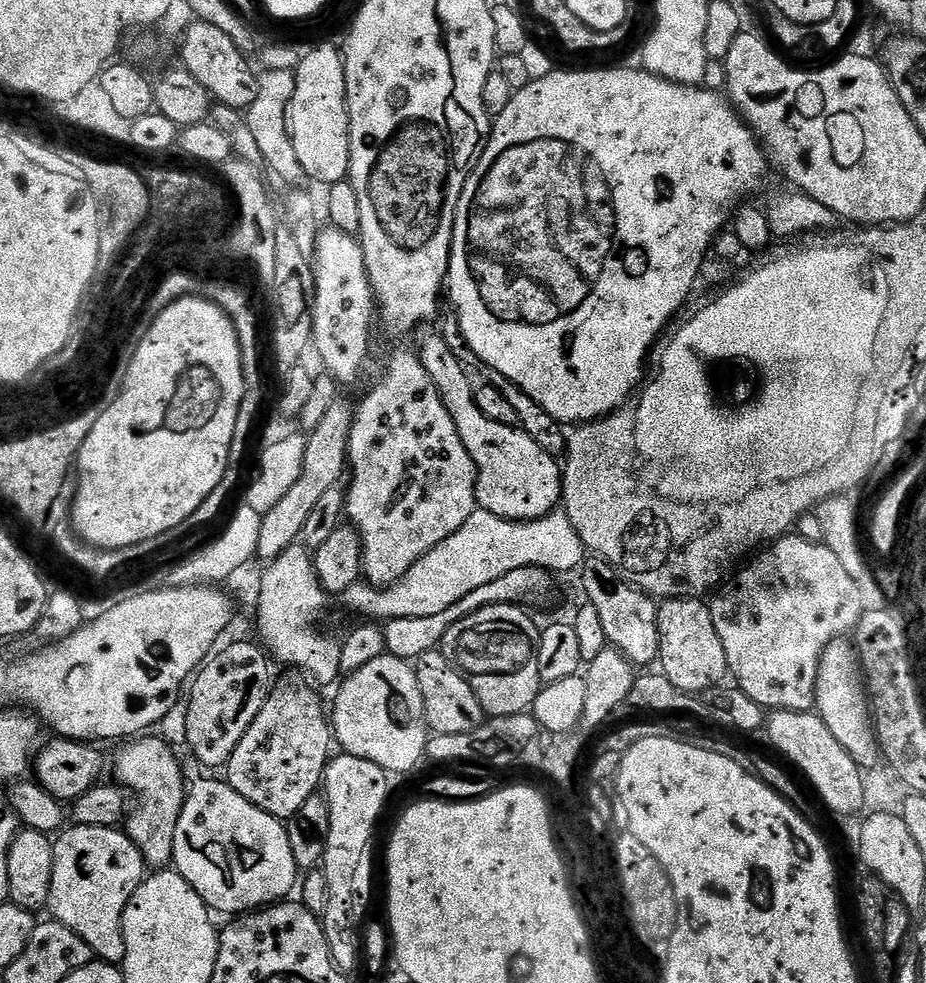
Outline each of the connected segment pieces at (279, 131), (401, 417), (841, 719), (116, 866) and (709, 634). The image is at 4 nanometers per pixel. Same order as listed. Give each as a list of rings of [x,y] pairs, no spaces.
[[[270,70],[259,73],[260,85],[258,98],[246,110],[246,117],[251,133],[258,142],[259,149],[265,159],[267,167],[280,180],[285,180],[288,186],[300,186],[305,183],[306,177],[302,170],[302,162],[298,162],[298,154],[294,151],[294,142],[290,142],[288,133],[288,107],[290,98],[294,98],[296,85],[295,71]]]
[[[415,351],[394,353],[389,358],[388,365],[385,366],[384,373],[380,376],[380,381],[361,398],[360,405],[358,403],[355,405],[352,429],[348,439],[348,468],[350,469],[350,479],[346,484],[346,516],[351,527],[355,528],[356,533],[359,534],[360,541],[364,543],[363,579],[367,583],[376,585],[377,588],[389,588],[391,584],[400,581],[406,574],[406,570],[410,570],[410,566],[414,566],[414,562],[418,562],[418,558],[422,558],[427,552],[434,550],[434,546],[446,542],[446,538],[450,538],[450,534],[454,534],[454,530],[458,530],[458,526],[462,526],[462,522],[466,522],[466,518],[470,518],[470,514],[478,507],[474,458],[470,458],[466,446],[462,446],[462,438],[458,438],[458,429],[454,426],[454,418],[450,418],[450,410],[446,410],[446,406],[438,394],[438,386],[434,386],[434,382],[430,382],[430,374],[426,374],[419,355]]]
[[[848,638],[832,640],[830,646],[826,646],[818,666],[814,711],[822,718],[822,722],[826,722],[826,730],[830,730],[834,738],[838,738],[842,750],[846,750],[846,754],[854,758],[861,770],[869,770],[881,763],[882,753],[876,743],[876,726],[869,703],[864,697],[860,697],[859,660],[855,657],[855,648],[855,643]]]
[[[68,826],[55,837],[52,845],[54,850],[54,870],[50,882],[50,894],[46,905],[51,919],[62,922],[78,934],[90,946],[93,957],[103,963],[123,965],[126,954],[126,942],[122,934],[122,914],[138,886],[146,879],[144,856],[127,831],[119,827],[99,828],[98,826]]]
[[[700,598],[666,600],[657,607],[656,613],[660,639],[658,668],[662,675],[683,692],[707,694],[721,687],[730,673],[722,638],[718,638],[718,630],[714,630],[711,607]]]

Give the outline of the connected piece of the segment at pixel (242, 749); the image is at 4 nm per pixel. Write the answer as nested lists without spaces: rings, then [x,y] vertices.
[[[277,683],[226,765],[226,783],[281,822],[298,814],[306,798],[317,795],[334,752],[334,733],[326,704],[312,688]]]

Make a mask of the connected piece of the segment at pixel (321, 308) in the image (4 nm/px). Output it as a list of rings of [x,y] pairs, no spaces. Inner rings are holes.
[[[331,226],[321,227],[317,238],[317,252],[314,259],[315,296],[312,297],[310,315],[312,318],[311,347],[324,363],[323,371],[332,376],[340,386],[352,384],[364,372],[368,364],[368,351],[372,348],[372,319],[377,319],[378,305],[372,292],[372,283],[366,270],[366,258],[359,239],[351,232]]]

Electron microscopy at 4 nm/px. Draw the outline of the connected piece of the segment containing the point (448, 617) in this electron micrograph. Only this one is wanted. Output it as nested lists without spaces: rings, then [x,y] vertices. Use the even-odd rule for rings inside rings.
[[[546,568],[510,570],[510,574],[502,574],[502,578],[490,582],[487,586],[478,586],[478,590],[464,595],[459,602],[454,602],[454,606],[441,610],[438,614],[430,614],[426,618],[394,618],[387,621],[383,625],[388,647],[387,655],[409,662],[420,660],[422,654],[437,651],[443,645],[446,633],[453,626],[458,626],[458,622],[462,622],[462,618],[470,618],[470,614],[478,614],[478,610],[482,610],[486,606],[548,604],[552,600],[551,596],[556,592],[556,580],[557,577]]]

